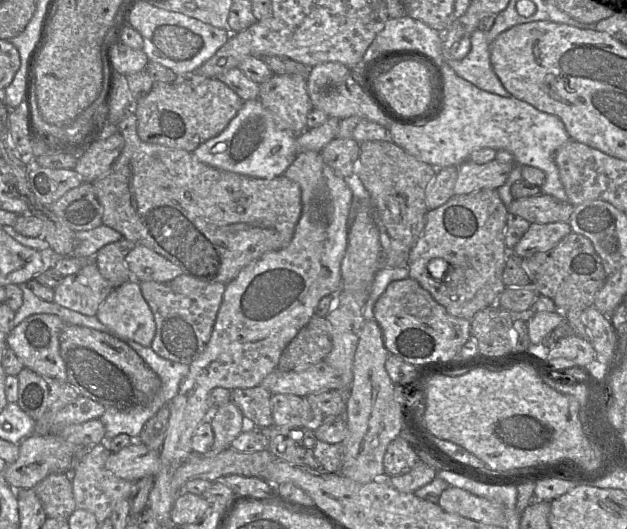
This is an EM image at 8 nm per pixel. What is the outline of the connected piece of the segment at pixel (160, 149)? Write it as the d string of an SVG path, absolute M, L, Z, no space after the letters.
M133 109L117 123L117 129L125 140L124 148L110 170L94 181L93 186L97 199L103 207L103 224L121 233L123 238L134 242L136 245L143 245L164 256L178 265L183 270L183 274L191 275L207 283L221 282L225 284L233 280L243 268L256 259L266 253L286 247L292 240L302 211L301 189L297 182L290 180L285 175L263 179L217 169L199 161L193 152L146 143L140 139L137 133L137 117Z

